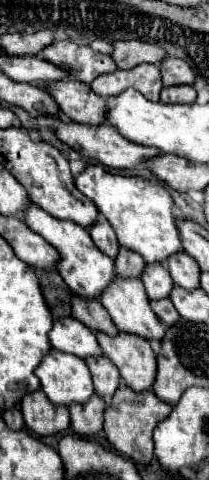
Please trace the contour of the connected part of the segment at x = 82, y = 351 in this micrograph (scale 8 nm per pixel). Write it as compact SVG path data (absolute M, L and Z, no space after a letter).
M63 317L53 323L53 329L49 331L49 341L51 347L73 353L81 359L89 355L101 355L101 347L97 343L97 337L91 329L87 329L81 321L73 317Z

